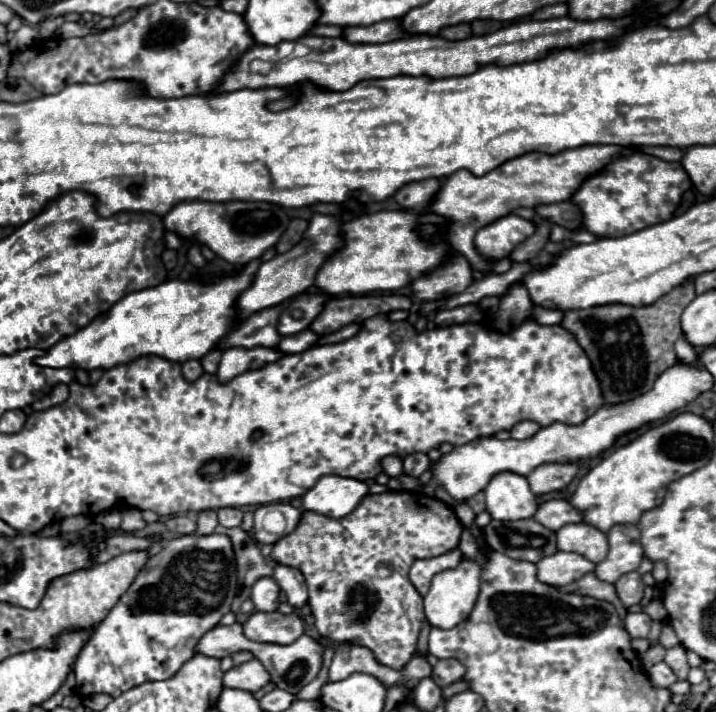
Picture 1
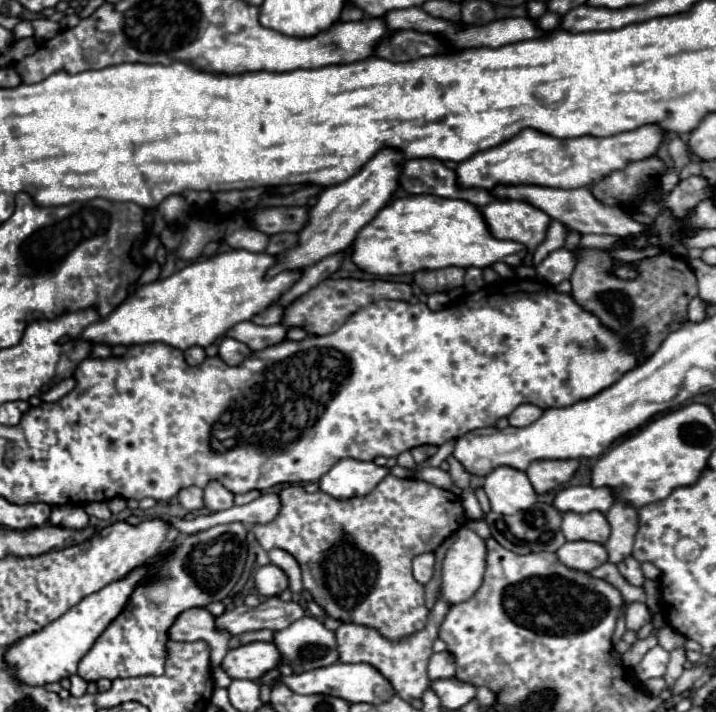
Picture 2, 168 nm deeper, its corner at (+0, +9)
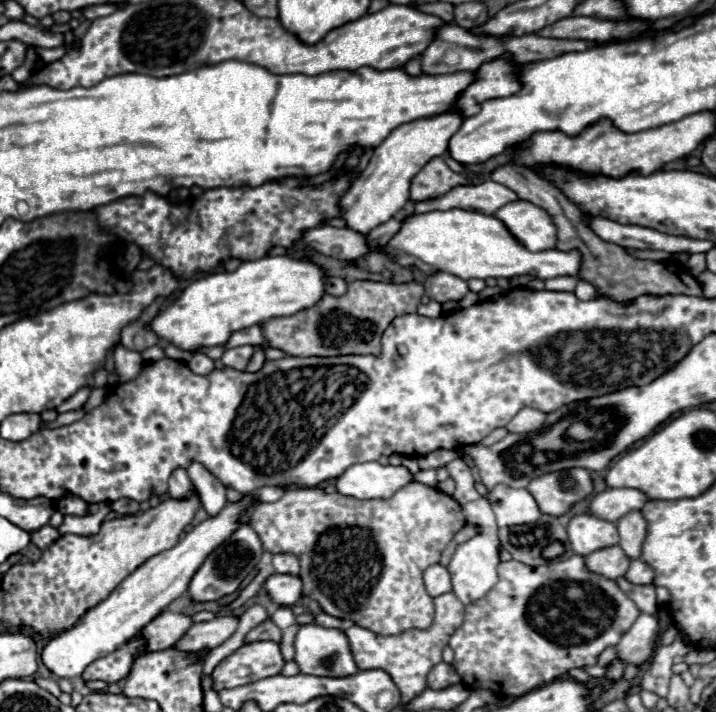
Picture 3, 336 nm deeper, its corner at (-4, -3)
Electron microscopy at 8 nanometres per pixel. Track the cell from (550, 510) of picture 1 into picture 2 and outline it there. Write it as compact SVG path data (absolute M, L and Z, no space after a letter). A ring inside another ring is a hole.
M568 486L560 490L554 498L554 506L560 512L608 512L608 508L616 502L614 492L606 486L594 488L594 486Z

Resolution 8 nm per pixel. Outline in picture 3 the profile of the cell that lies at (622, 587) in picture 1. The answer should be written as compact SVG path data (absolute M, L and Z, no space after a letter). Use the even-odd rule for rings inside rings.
M634 560L626 572L626 580L632 584L652 584L654 580L654 572L648 564L644 564L642 560Z

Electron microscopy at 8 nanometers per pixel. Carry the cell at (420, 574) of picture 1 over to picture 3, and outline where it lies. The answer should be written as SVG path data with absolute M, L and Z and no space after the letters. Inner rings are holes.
M440 564L430 566L424 572L424 586L426 586L426 590L428 590L430 596L440 596L444 592L450 592L452 584L450 584L448 570L444 566L440 566Z

